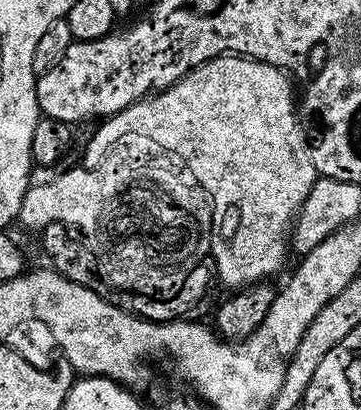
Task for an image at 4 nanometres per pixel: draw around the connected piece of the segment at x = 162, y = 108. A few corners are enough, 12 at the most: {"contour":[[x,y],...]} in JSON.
{"contour":[[214,57],[106,118],[211,203],[218,284],[266,282],[317,178],[284,70]]}

